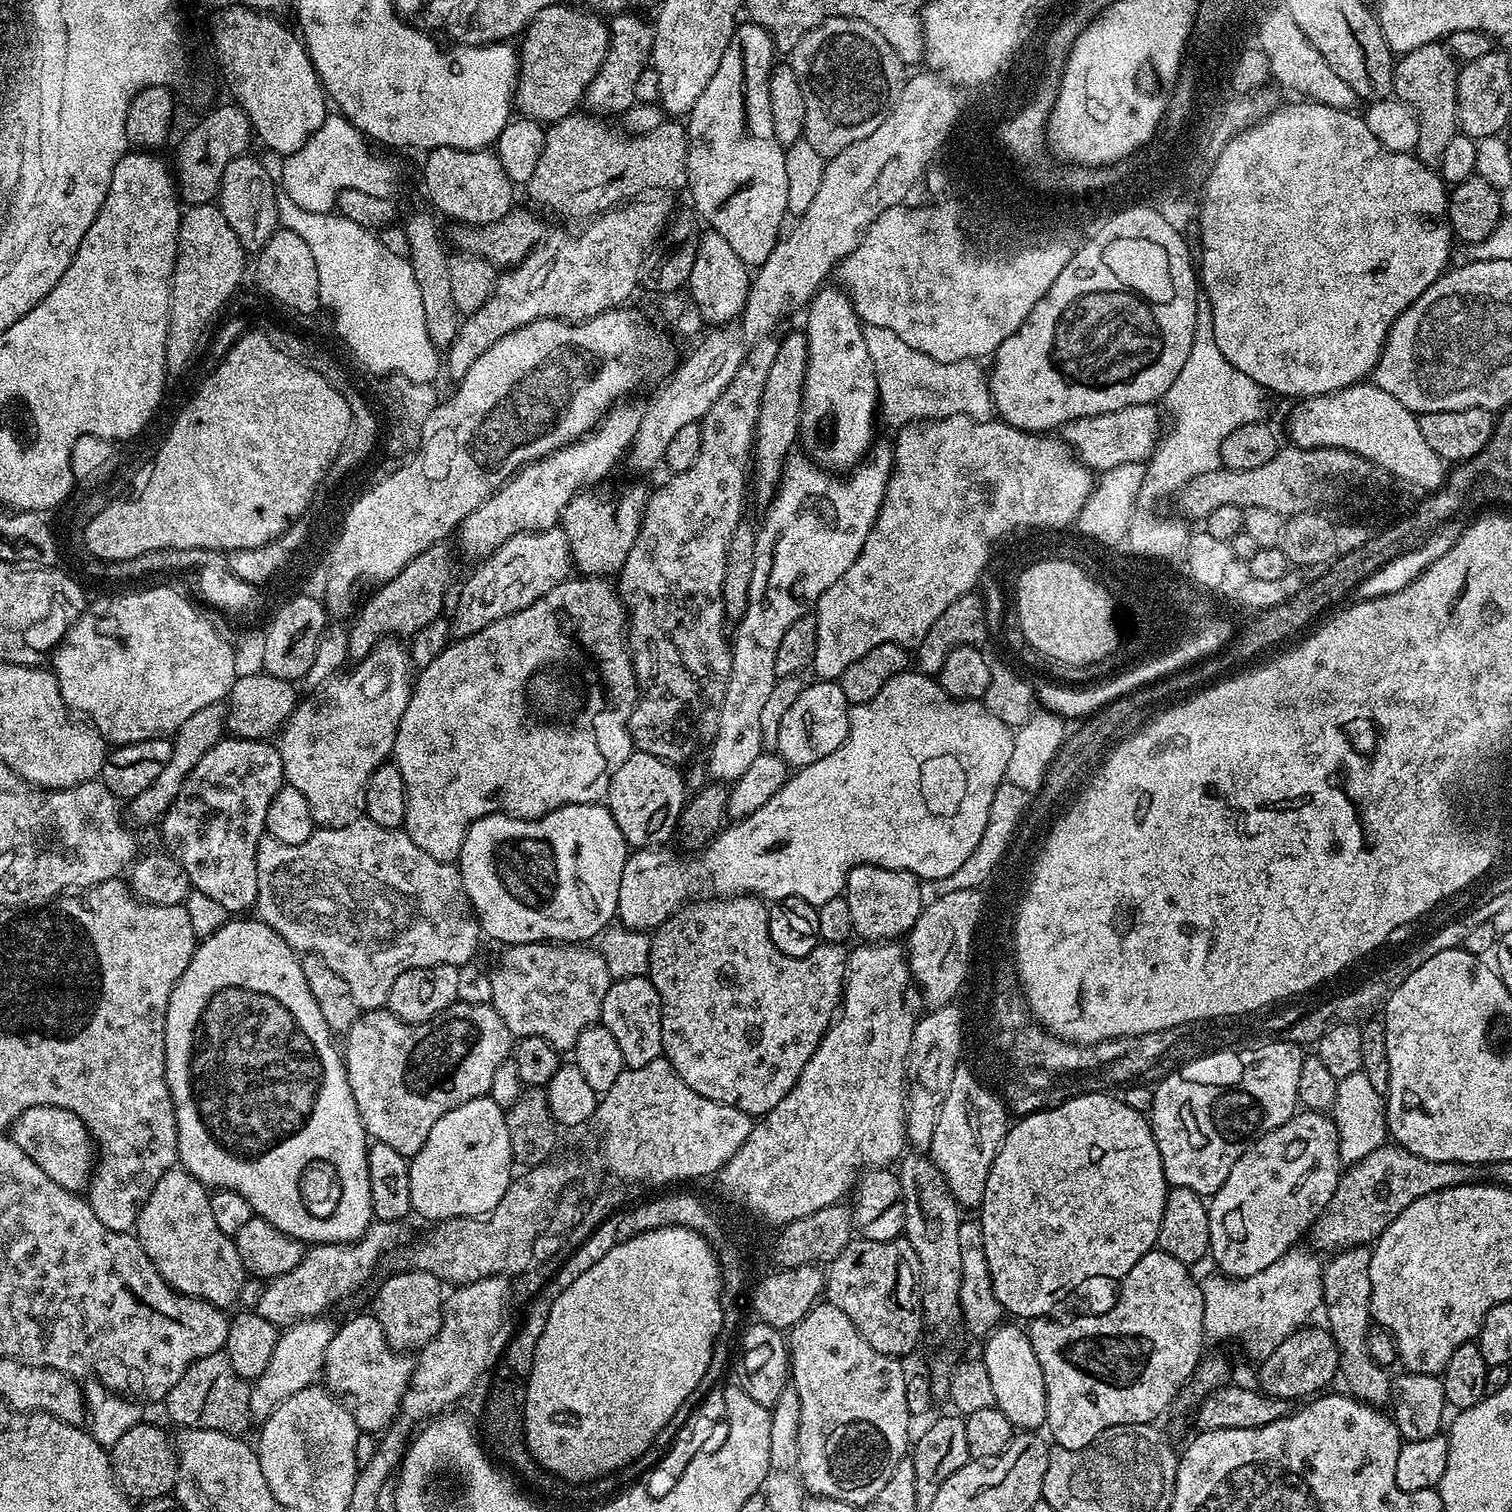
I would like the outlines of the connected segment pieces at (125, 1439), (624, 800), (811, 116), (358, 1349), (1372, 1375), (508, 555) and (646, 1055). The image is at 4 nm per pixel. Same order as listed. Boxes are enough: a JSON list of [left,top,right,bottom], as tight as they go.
[[110,1422,178,1502],[606,751,686,850],[790,18,906,158],[322,1315,414,1434],[1322,1244,1394,1409],[450,526,574,640],[599,976,664,1068]]

